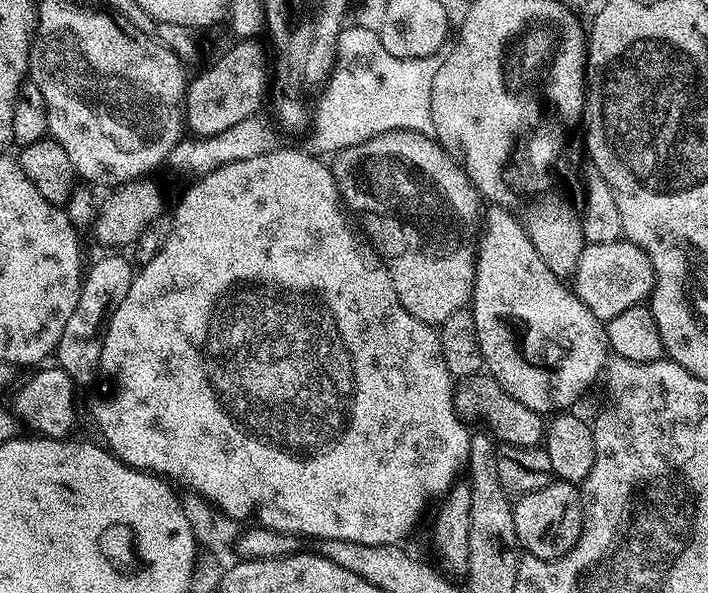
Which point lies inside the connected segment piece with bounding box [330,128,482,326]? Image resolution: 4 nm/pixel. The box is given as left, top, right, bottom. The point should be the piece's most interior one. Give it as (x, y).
(442, 207)

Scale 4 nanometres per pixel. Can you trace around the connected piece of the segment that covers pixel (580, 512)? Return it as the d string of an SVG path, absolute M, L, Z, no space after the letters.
M559 478L542 486L542 490L523 493L513 503L512 513L517 545L534 558L543 560L562 558L576 545L584 529L584 502L581 489Z

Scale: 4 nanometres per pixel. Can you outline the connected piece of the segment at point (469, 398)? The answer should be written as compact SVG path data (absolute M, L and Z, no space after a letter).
M480 374L475 378L468 378L457 383L452 404L456 408L456 415L461 420L465 422L481 420L482 423L488 424L487 431L501 445L513 444L523 448L534 448L543 441L546 431L545 417L541 413L530 410L530 406L522 406L522 402L518 402L518 398L506 394L506 390L502 390L500 383L487 375Z

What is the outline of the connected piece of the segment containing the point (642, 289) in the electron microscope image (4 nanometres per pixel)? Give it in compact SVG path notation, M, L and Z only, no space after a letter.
M626 239L601 244L585 243L582 254L578 258L578 266L574 273L574 291L594 314L594 318L607 322L610 318L618 318L622 310L630 310L630 306L644 304L651 297L654 272L648 255Z

